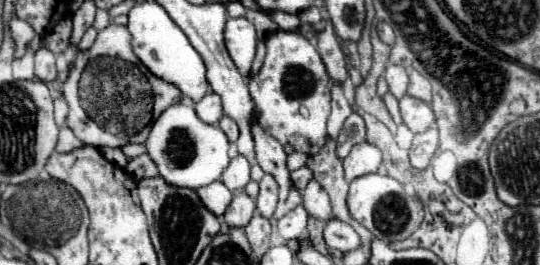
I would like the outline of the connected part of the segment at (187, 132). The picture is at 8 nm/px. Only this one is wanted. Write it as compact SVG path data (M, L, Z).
M173 104L169 106L153 124L149 138L145 142L147 146L147 154L153 158L153 162L157 164L157 170L161 174L161 178L165 178L165 182L169 182L169 186L181 186L181 188L191 188L191 190L199 190L201 186L207 186L211 182L217 182L223 174L223 170L229 166L229 140L225 136L225 132L219 126L211 126L205 124L197 114L195 108L189 104Z

